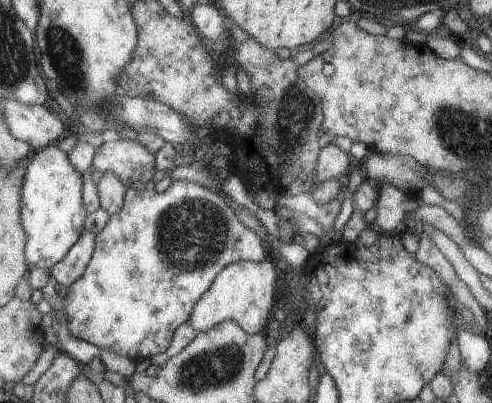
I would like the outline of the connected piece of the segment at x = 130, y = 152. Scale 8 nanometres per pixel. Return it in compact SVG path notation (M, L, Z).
M118 140L103 143L97 147L90 171L112 172L119 175L119 180L127 181L127 167L129 165L140 166L142 169L154 167L155 153L145 151L143 145L136 140Z

